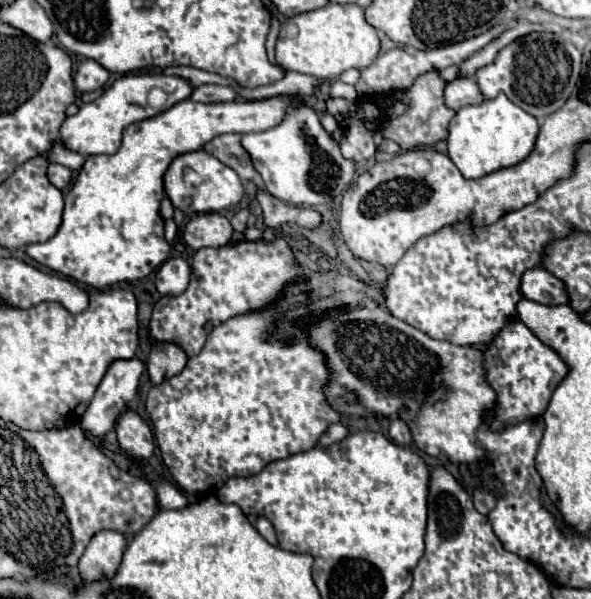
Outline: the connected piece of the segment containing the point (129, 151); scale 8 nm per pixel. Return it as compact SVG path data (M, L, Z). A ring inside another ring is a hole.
M288 97L266 99L266 101L232 101L232 103L194 103L186 99L184 103L176 103L168 111L144 119L140 123L132 123L124 129L124 139L120 149L114 155L90 155L64 197L66 209L62 215L62 225L58 233L46 243L34 243L26 247L26 255L40 265L62 273L74 281L86 283L88 286L102 289L114 286L120 281L135 281L150 275L158 265L162 265L170 255L170 243L164 239L164 219L160 215L160 201L164 197L162 177L174 157L186 151L202 149L208 139L214 139L222 133L248 133L248 131L266 131L284 119Z

